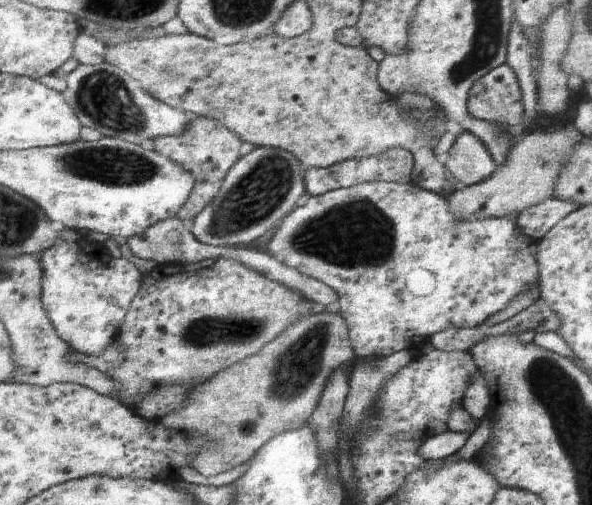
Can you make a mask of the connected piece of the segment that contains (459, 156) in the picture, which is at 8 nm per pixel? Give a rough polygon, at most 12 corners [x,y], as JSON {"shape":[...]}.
{"shape":[[462,132],[442,154],[449,175],[471,186],[495,175],[483,140]]}

